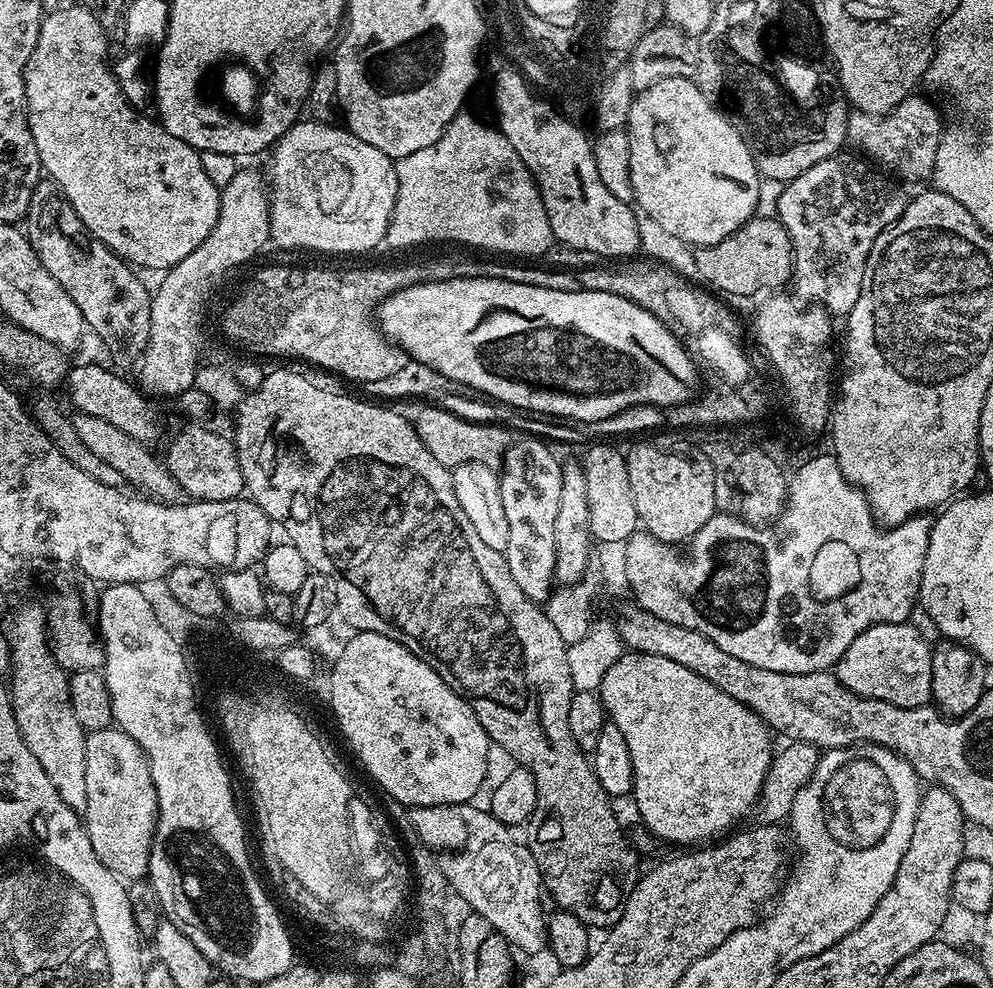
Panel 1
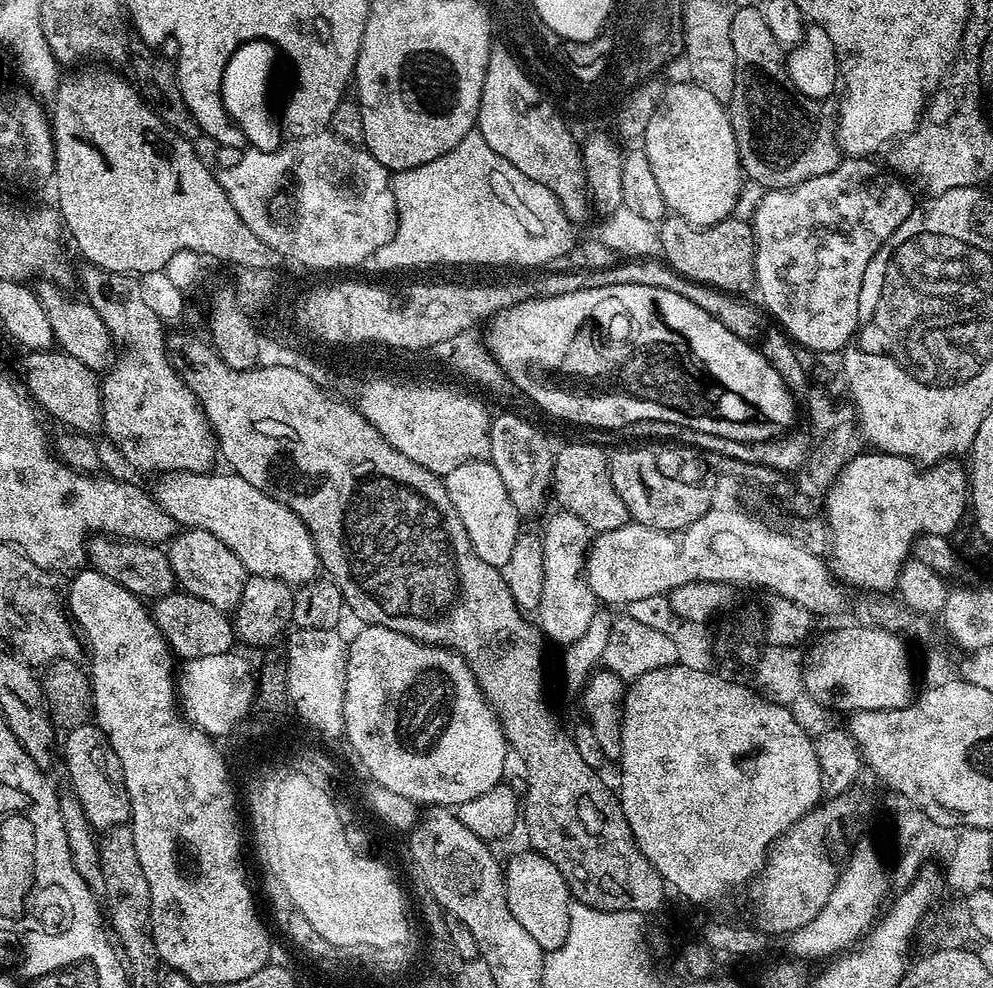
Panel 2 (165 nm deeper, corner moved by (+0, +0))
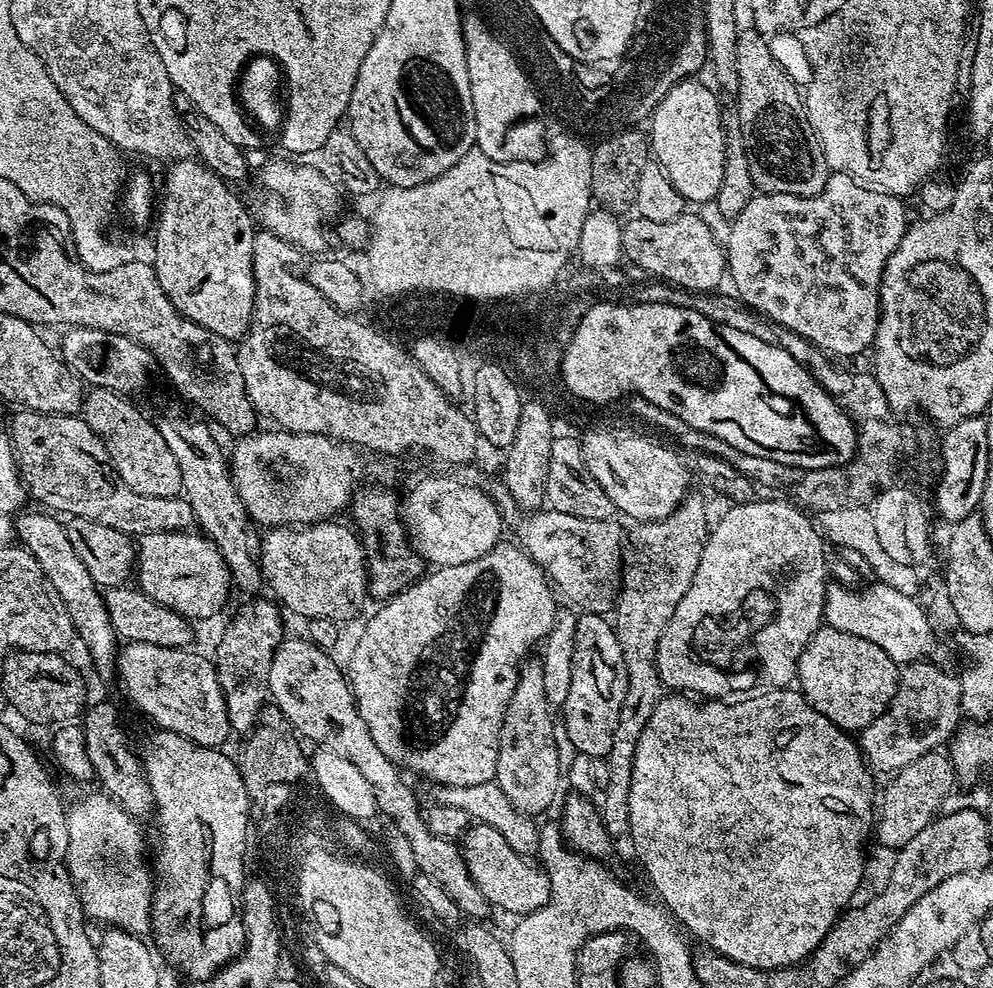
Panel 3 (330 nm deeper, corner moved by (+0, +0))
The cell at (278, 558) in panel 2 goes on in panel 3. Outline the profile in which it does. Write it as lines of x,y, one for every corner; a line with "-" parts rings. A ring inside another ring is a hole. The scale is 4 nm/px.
321,522
307,526
267,529
262,536
260,549
260,572
264,575
264,584
272,587
271,595
287,611
296,616
304,616
305,621
312,619
330,619
335,622
348,620
370,596
370,577
366,563
364,545
357,533
347,523

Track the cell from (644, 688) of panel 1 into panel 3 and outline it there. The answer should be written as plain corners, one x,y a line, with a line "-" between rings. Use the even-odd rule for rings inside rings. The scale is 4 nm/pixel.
791,687
764,690
735,702
725,702
720,698
697,702
684,694
664,694
654,706
654,714
650,714
634,750
628,836
653,890
660,895
659,903
704,943
701,945
742,966
769,970
791,968
815,952
840,919
840,913
853,903
852,895
860,888
860,879
864,876
864,843
874,832
872,779
873,773
864,763
857,741
843,728
834,726
830,718
818,714
818,710
810,707
799,691

